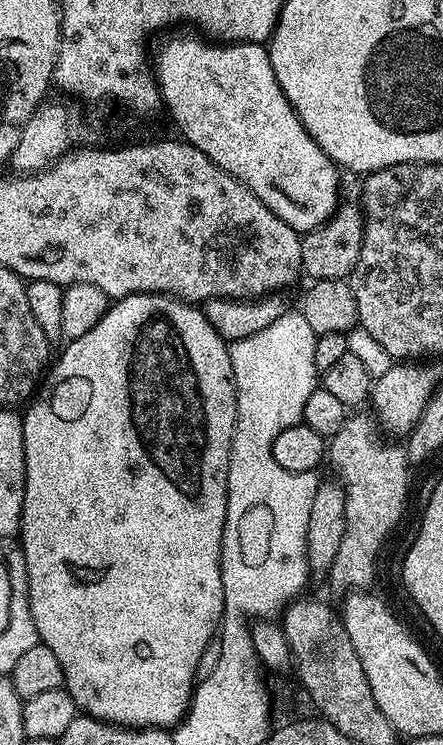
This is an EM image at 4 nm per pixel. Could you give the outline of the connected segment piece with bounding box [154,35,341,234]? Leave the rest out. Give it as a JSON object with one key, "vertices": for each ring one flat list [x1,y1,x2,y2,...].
{"vertices":[[199,35,196,36,172,36,161,46,160,53,154,56,154,75,156,77,156,85,160,87,160,99,163,107,165,109,168,107,168,112,172,115,172,120,176,123,177,130,180,131,177,133,187,140,189,144,193,144,198,150,202,150,202,154,209,156,222,171,229,172,235,180,241,180,270,211,278,214,278,218,282,218,282,222,286,222,286,226,290,226,294,231,301,234,322,226,332,217,333,212,338,207,338,201,341,199,341,197,339,198,339,174,341,175,341,173,333,160,318,146,318,142,314,142,314,138,310,138,310,134,302,126,298,114,290,106,286,94,282,94,282,86,278,86,278,78,274,78,274,66,270,66,267,47,264,44,209,42]]}

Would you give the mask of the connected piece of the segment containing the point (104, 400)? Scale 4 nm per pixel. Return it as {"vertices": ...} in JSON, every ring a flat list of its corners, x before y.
{"vertices":[[139,292,129,296,121,296,115,302,109,303,106,314,96,326,82,334,82,338,67,341,63,345,64,353,47,369,38,391,31,397,30,403,23,409,24,418,24,449,26,450,26,482,24,483,24,501,20,515,20,530,18,533,19,547,24,554,24,565,28,571,28,601,30,614,34,618,36,635,39,643,45,644,54,650,54,658,62,666,64,687,67,688,70,698,74,698,77,709,83,715,92,716,95,720,105,720,107,724,119,724,122,728,163,728,175,729,176,725,184,719,188,712,188,705,192,702,194,685,197,683,196,671,198,658,202,658,202,650,217,635,218,629,224,619,224,587,220,573,220,547,224,537,224,523,228,509,228,467,230,466,230,450,232,439,236,433,236,383,234,370,230,366,228,344,210,326,203,311,195,303,180,299,179,296,166,296,163,292]]}

